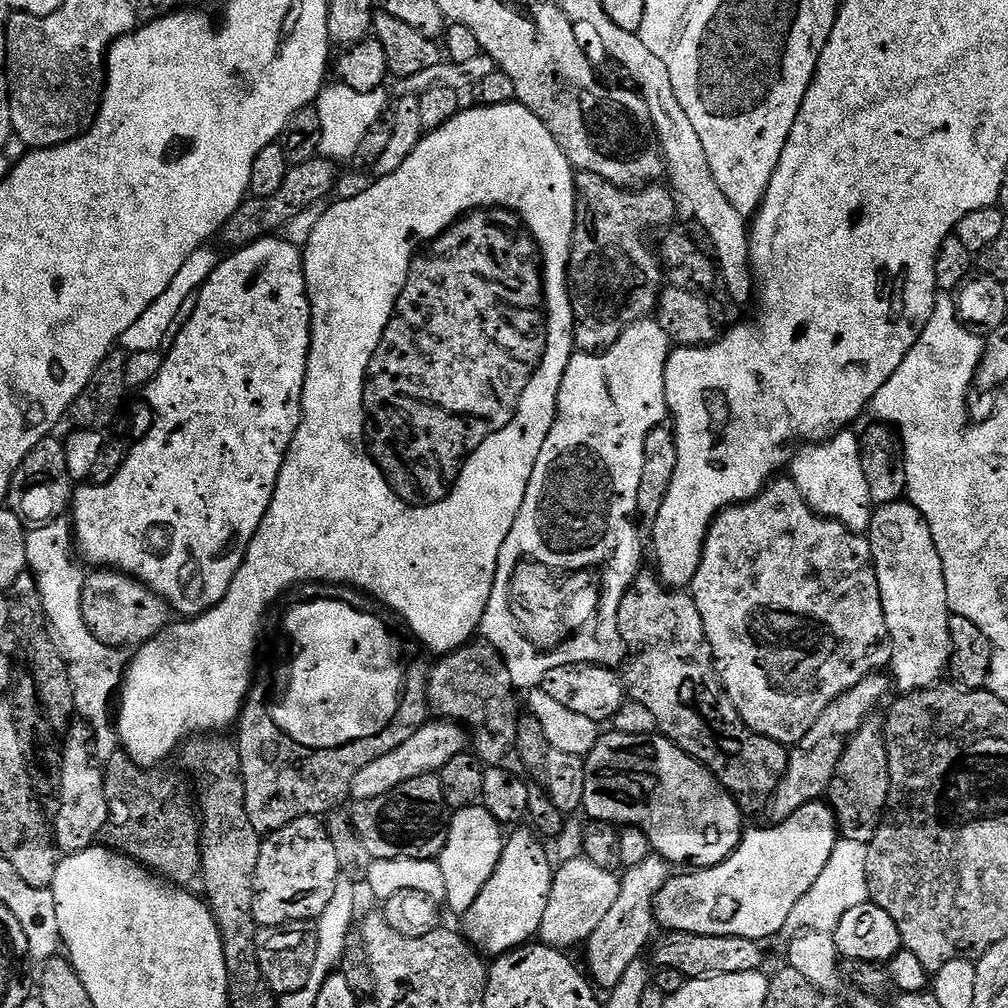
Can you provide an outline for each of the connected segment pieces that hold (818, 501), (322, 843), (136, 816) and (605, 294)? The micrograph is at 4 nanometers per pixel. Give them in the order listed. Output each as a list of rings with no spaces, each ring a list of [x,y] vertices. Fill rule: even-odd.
[[[841,430],[819,442],[808,442],[793,455],[790,461],[790,479],[796,483],[805,502],[819,516],[836,520],[851,532],[867,533],[872,524],[874,505],[866,474],[862,474],[860,437],[852,430]]]
[[[314,816],[298,818],[290,822],[290,826],[282,826],[282,830],[267,833],[260,841],[258,870],[254,882],[254,918],[257,925],[260,928],[278,928],[293,920],[319,920],[322,910],[326,910],[330,897],[334,895],[334,886],[338,886],[340,875],[338,854],[323,819]]]
[[[126,754],[112,756],[108,760],[108,768],[103,769],[104,789],[108,799],[108,821],[102,833],[102,840],[107,847],[123,852],[131,860],[144,865],[177,886],[192,886],[201,879],[200,871],[200,813],[198,800],[194,795],[191,783],[187,784],[176,772],[171,772],[168,766],[144,768],[135,764]]]
[[[577,171],[576,177],[576,225],[572,239],[572,253],[568,263],[568,293],[572,299],[572,309],[576,315],[576,335],[574,344],[579,351],[589,354],[605,352],[618,338],[622,338],[624,329],[634,322],[651,317],[660,299],[662,285],[666,276],[662,271],[662,261],[655,251],[644,245],[640,236],[651,228],[667,229],[676,216],[677,197],[671,187],[657,182],[641,186],[635,190],[620,188],[598,174]]]

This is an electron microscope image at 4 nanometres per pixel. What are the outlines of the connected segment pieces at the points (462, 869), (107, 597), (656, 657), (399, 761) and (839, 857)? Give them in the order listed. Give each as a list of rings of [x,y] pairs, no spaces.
[[[482,806],[462,808],[453,811],[448,825],[448,841],[439,854],[438,863],[442,870],[442,878],[446,881],[446,894],[443,903],[456,914],[463,914],[474,906],[478,894],[482,894],[482,886],[490,882],[490,874],[494,874],[494,866],[498,866],[498,858],[504,849],[505,833],[497,822]]]
[[[92,570],[87,573],[82,606],[92,633],[104,644],[121,650],[132,650],[153,640],[170,623],[170,609],[162,597],[141,580],[115,570]]]
[[[637,575],[633,579],[618,606],[618,630],[624,643],[622,679],[627,695],[642,702],[646,710],[651,710],[657,729],[719,780],[722,787],[735,798],[741,813],[763,813],[778,782],[786,774],[789,749],[770,738],[759,736],[746,726],[746,722],[742,722],[734,702],[728,697],[728,691],[720,682],[712,648],[708,645],[702,626],[702,614],[698,614],[698,606],[691,595],[684,590],[669,588],[655,575],[644,575]]]
[[[443,718],[433,719],[423,724],[413,736],[406,738],[406,742],[398,746],[398,750],[390,750],[390,754],[382,754],[382,758],[374,758],[370,766],[362,766],[362,770],[358,770],[358,778],[354,778],[352,783],[351,799],[359,802],[378,798],[394,790],[394,786],[402,786],[402,782],[410,782],[410,778],[439,773],[440,769],[446,766],[446,762],[450,762],[450,758],[465,751],[469,744],[469,733],[461,725]]]
[[[837,839],[834,854],[830,854],[830,862],[826,862],[826,870],[818,874],[818,882],[798,898],[798,906],[788,919],[787,931],[792,934],[801,930],[812,932],[835,933],[838,922],[842,922],[842,914],[854,910],[854,906],[869,903],[868,883],[866,882],[866,854],[868,845],[853,840]]]

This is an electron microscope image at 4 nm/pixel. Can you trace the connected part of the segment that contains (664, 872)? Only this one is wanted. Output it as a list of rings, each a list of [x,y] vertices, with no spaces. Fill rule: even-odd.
[[[655,854],[648,856],[644,862],[638,862],[638,866],[623,869],[619,877],[620,889],[614,906],[606,912],[606,918],[602,919],[598,928],[586,941],[589,968],[587,971],[601,989],[604,987],[604,990],[610,990],[618,986],[618,981],[622,978],[622,974],[626,974],[630,962],[639,959],[649,947],[654,936],[652,928],[654,929],[656,924],[656,916],[652,913],[652,900],[658,894],[658,890],[662,890],[669,875],[669,861]]]

